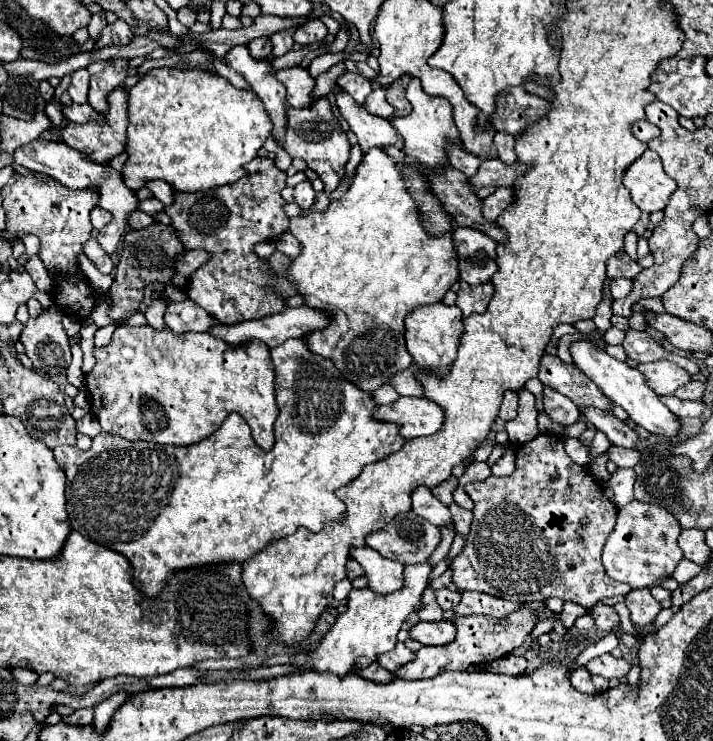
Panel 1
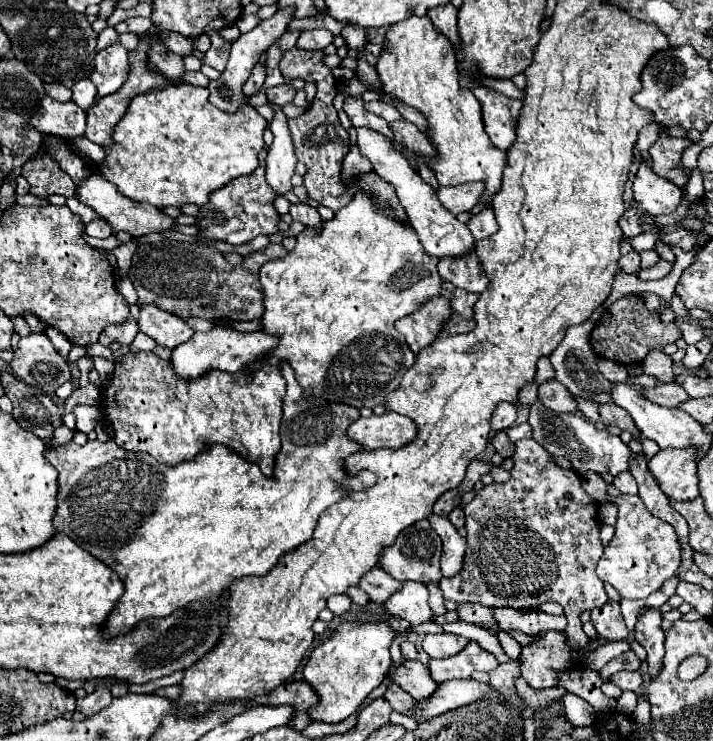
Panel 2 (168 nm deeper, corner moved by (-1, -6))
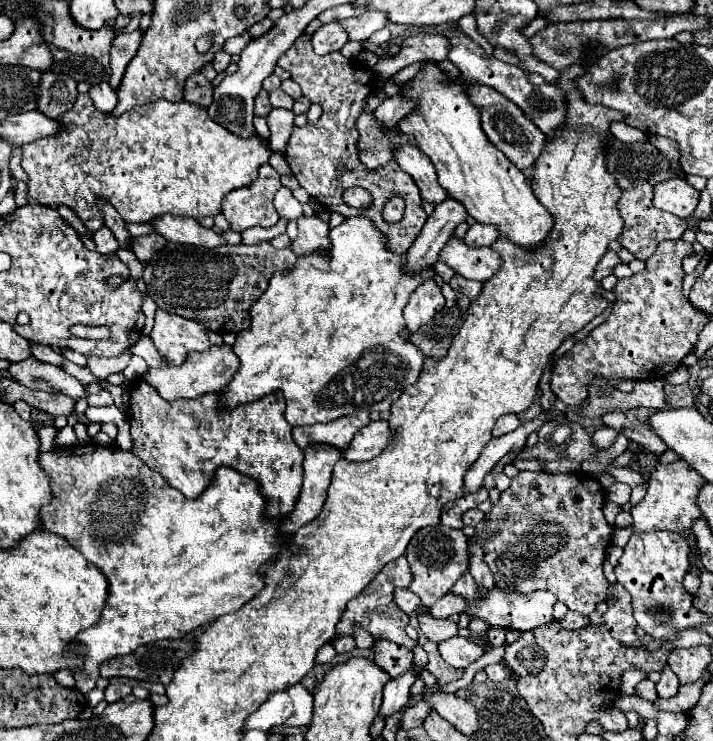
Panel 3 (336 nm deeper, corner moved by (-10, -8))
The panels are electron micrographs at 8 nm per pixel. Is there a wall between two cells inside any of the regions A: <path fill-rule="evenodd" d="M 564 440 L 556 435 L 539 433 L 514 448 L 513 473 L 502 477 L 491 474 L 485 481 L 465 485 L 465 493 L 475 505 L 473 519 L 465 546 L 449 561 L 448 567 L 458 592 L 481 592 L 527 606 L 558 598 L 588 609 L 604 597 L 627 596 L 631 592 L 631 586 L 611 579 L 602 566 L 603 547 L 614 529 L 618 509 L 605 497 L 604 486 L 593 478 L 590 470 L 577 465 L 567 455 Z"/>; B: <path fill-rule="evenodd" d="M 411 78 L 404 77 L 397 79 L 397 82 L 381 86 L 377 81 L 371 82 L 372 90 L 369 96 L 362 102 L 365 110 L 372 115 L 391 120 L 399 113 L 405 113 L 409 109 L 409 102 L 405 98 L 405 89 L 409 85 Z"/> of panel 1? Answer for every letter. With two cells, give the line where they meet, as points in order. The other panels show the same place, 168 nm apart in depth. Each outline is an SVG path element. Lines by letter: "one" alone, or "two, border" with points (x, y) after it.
A: one
B: two, border (385, 86), (385, 99), (395, 109), (394, 115)

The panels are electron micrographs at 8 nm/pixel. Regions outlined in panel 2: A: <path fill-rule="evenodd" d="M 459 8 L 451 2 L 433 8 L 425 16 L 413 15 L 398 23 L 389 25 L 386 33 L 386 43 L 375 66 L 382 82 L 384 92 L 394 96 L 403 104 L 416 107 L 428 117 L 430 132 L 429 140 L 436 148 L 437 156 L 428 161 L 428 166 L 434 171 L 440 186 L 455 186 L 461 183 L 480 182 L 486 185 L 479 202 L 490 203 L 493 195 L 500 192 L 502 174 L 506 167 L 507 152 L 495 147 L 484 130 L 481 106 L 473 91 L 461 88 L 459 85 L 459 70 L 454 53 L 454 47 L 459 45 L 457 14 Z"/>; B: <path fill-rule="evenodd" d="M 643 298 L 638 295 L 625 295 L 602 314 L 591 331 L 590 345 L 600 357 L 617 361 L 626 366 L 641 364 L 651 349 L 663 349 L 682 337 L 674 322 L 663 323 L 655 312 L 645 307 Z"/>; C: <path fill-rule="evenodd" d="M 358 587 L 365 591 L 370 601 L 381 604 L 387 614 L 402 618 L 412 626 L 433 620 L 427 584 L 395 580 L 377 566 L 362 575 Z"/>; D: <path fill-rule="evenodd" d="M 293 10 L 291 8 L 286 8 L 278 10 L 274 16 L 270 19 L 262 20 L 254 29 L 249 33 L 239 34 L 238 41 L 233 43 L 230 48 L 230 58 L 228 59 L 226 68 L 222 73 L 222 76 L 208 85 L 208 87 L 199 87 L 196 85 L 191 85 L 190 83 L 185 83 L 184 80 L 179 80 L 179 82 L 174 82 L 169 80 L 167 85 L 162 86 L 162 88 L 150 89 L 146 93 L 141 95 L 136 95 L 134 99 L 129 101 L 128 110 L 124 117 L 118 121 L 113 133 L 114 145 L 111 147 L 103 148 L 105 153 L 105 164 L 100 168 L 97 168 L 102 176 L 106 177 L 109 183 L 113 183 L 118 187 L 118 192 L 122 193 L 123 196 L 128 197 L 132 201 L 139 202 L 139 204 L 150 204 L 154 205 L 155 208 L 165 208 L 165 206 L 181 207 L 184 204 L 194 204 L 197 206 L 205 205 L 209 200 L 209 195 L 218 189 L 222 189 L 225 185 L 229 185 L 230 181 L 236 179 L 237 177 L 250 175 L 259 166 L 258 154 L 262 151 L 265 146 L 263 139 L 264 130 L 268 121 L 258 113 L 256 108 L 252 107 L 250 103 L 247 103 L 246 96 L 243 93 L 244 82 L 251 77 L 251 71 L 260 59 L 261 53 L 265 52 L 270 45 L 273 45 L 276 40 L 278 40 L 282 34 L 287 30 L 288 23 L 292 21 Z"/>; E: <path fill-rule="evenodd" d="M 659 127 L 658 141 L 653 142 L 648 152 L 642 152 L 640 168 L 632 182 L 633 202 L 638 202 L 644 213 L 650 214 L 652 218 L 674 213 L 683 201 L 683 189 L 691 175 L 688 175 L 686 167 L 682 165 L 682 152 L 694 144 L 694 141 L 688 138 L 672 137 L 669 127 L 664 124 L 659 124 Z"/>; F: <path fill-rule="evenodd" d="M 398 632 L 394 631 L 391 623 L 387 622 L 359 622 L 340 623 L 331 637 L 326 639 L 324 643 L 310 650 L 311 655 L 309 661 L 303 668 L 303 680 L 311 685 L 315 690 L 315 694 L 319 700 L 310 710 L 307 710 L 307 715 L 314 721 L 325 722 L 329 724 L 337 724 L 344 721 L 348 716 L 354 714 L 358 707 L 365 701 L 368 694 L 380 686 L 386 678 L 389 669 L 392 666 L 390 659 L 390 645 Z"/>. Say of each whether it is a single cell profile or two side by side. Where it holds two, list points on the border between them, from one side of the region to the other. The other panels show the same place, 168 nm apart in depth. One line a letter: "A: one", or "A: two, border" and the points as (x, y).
A: two, border (427, 14), (433, 26), (454, 46)
B: one
C: two, border (401, 582), (400, 587), (380, 603)
D: two, border (208, 87), (208, 99), (217, 108), (232, 112), (246, 102)
E: two, border (648, 151), (651, 168), (660, 176), (683, 188)
F: one

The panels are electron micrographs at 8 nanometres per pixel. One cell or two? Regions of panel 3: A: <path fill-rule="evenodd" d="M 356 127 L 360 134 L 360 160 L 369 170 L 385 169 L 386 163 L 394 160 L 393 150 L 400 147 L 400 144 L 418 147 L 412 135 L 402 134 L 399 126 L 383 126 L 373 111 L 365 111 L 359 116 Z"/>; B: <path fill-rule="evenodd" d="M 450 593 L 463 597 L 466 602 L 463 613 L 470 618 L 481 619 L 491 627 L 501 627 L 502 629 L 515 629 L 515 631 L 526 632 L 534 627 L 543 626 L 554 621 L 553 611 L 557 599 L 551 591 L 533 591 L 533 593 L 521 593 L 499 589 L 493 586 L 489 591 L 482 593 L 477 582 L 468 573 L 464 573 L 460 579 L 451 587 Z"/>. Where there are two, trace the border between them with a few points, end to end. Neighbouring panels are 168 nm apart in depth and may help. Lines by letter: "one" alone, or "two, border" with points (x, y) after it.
A: one
B: one

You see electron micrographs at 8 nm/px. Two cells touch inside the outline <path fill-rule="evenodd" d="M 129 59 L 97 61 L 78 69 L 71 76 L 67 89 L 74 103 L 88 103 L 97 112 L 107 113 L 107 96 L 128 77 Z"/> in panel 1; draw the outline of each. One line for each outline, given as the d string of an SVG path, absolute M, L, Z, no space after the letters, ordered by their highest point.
M129 59L97 61L87 66L90 74L88 102L97 112L107 113L107 96L128 77Z
M87 68L78 69L71 76L71 83L67 89L74 103L88 103L88 91L90 88L90 74Z

